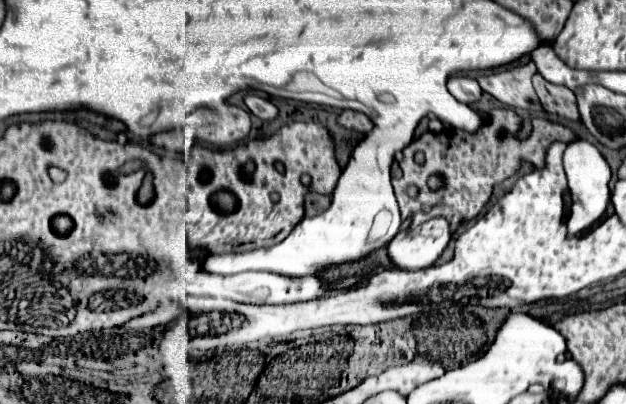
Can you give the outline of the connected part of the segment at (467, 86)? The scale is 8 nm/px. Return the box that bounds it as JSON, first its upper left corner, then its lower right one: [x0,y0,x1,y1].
[447,76,481,104]

